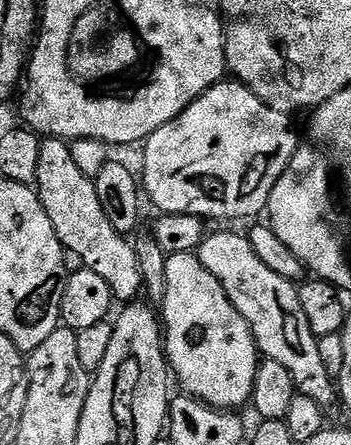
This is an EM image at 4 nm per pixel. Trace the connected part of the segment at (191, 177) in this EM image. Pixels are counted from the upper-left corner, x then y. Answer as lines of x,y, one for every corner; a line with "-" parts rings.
223,79
219,81
217,85
213,85
211,89
206,89
204,91
204,95
200,95
200,99
196,99
186,108
185,111
182,112
182,114
180,114
180,116
178,116
176,119
172,119
172,123
164,123
164,127
160,127
160,131
156,131
151,135
151,137
146,138
144,142
144,148
146,148
146,150
144,150
142,153
142,173
140,169
141,188
144,190
145,196
148,198
148,201
148,196
150,196
150,201
155,205
156,208
158,208
157,212
159,214
175,213
176,215
192,215
193,217
200,217
203,219
209,219
209,217
211,217
211,219
214,221
238,221
241,219
241,217
254,217
257,215
257,213
265,214
270,203
272,187
276,187
276,183
280,179
280,175
284,175
284,171
288,167
288,163
292,163
292,159
296,155
296,151
298,150
298,146
300,144
300,133
297,133
297,131
294,130
294,125
290,121
293,121
291,114
281,113
280,111
276,111
272,107
268,107
268,103
261,101
259,97
257,97
256,94
251,91
251,89
249,89
249,87
243,85
241,81
237,79

